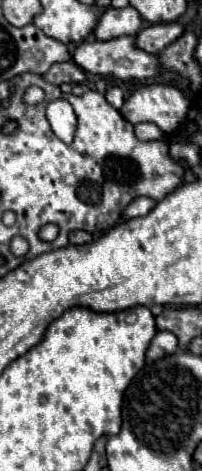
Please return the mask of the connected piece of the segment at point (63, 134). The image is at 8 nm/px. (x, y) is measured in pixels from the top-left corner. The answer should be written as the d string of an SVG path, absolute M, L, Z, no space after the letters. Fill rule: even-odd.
M56 99L48 105L48 121L56 137L64 143L70 143L78 125L72 105L66 99Z

